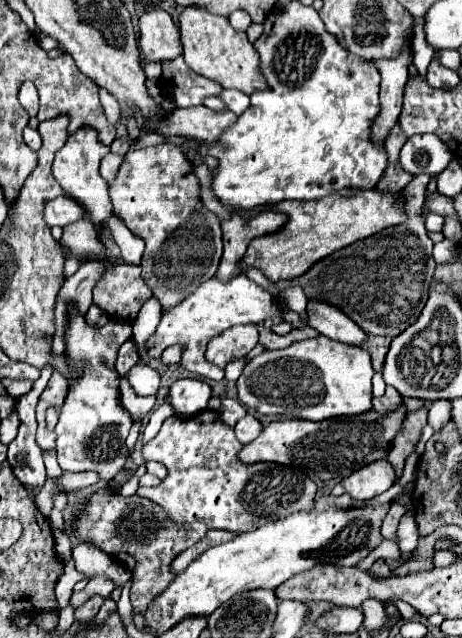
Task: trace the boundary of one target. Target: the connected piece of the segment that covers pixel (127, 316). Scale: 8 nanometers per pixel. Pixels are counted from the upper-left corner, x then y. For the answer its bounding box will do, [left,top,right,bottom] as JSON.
[93,263,151,323]

